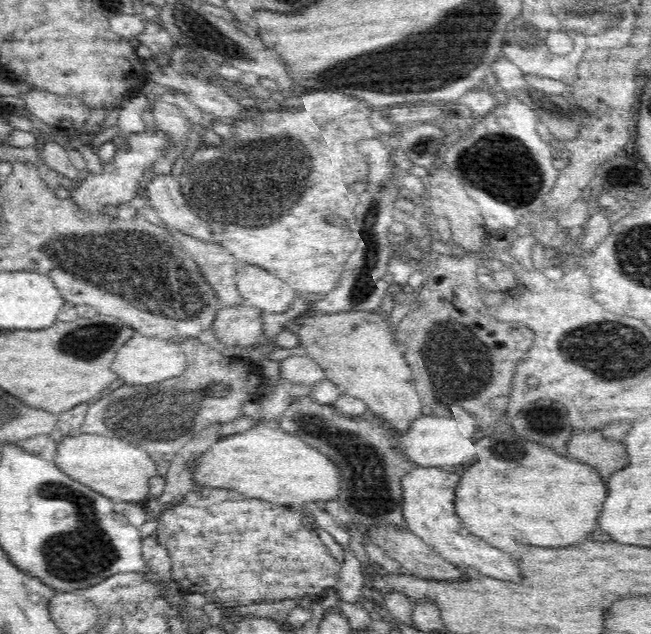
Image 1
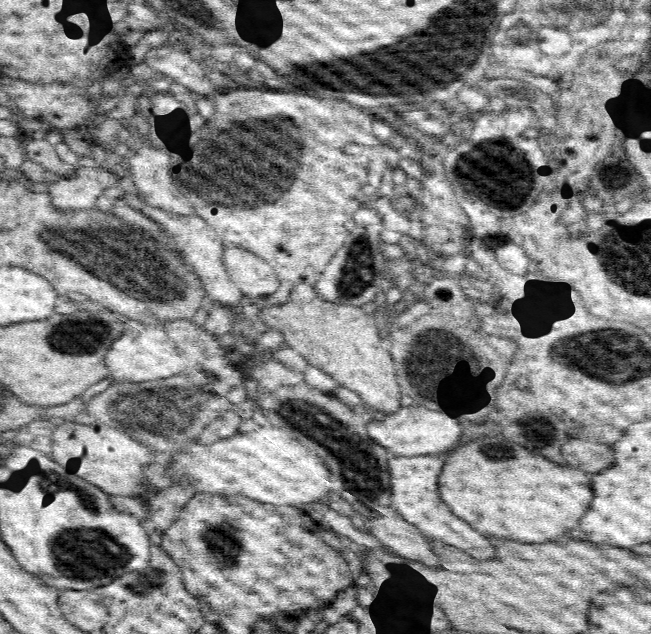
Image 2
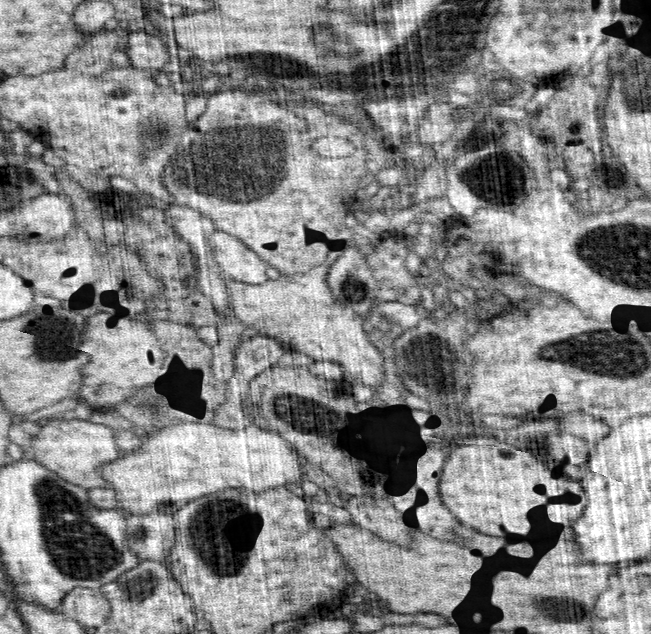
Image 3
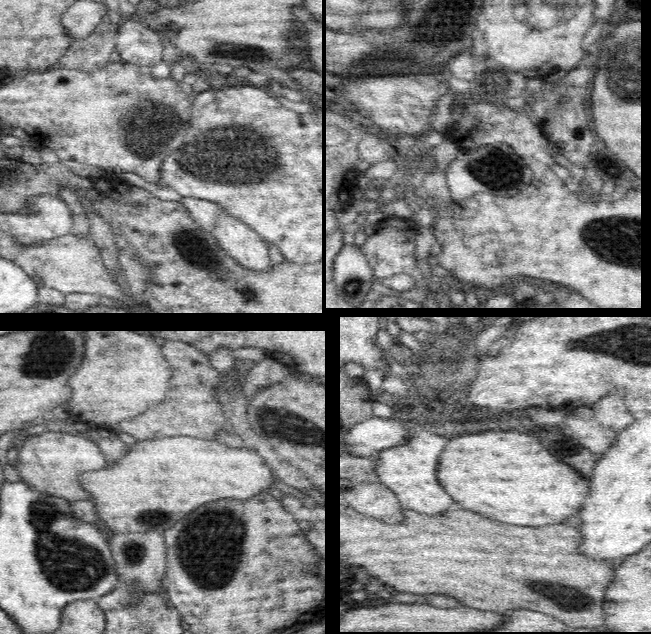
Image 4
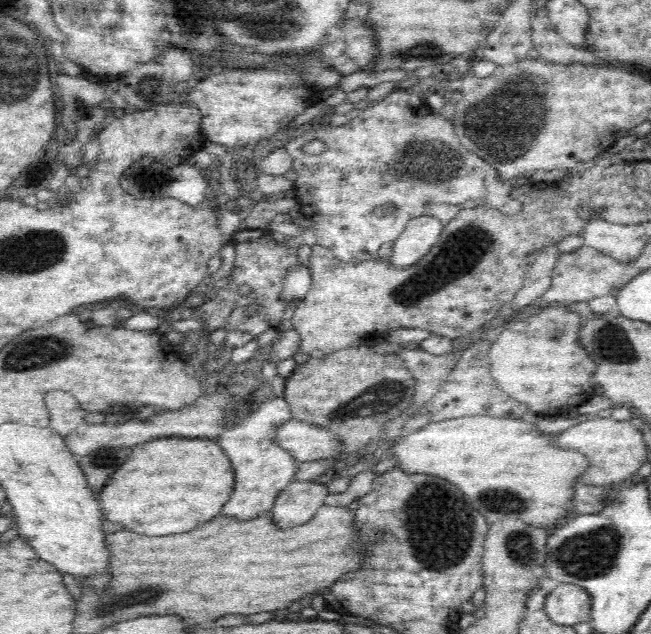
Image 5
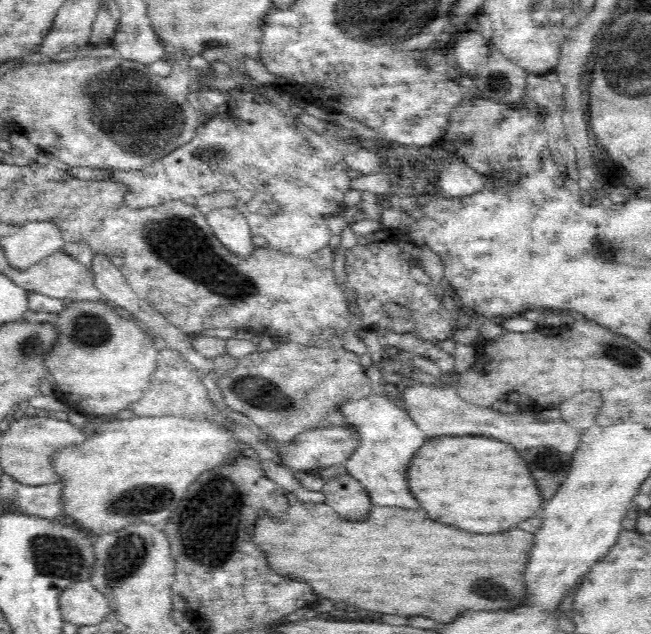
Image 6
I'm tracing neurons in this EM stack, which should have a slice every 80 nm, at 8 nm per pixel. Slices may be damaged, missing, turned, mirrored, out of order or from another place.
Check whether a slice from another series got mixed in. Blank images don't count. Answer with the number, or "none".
none

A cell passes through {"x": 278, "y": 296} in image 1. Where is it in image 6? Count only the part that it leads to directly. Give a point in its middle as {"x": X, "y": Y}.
{"x": 229, "y": 225}

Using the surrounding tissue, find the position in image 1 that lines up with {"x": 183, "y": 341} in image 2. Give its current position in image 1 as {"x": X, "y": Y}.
{"x": 190, "y": 354}

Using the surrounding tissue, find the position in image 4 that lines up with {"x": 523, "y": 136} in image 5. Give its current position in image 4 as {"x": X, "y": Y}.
{"x": 122, "y": 132}

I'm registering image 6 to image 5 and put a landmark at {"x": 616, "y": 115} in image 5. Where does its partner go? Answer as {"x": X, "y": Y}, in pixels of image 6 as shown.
{"x": 34, "y": 115}

